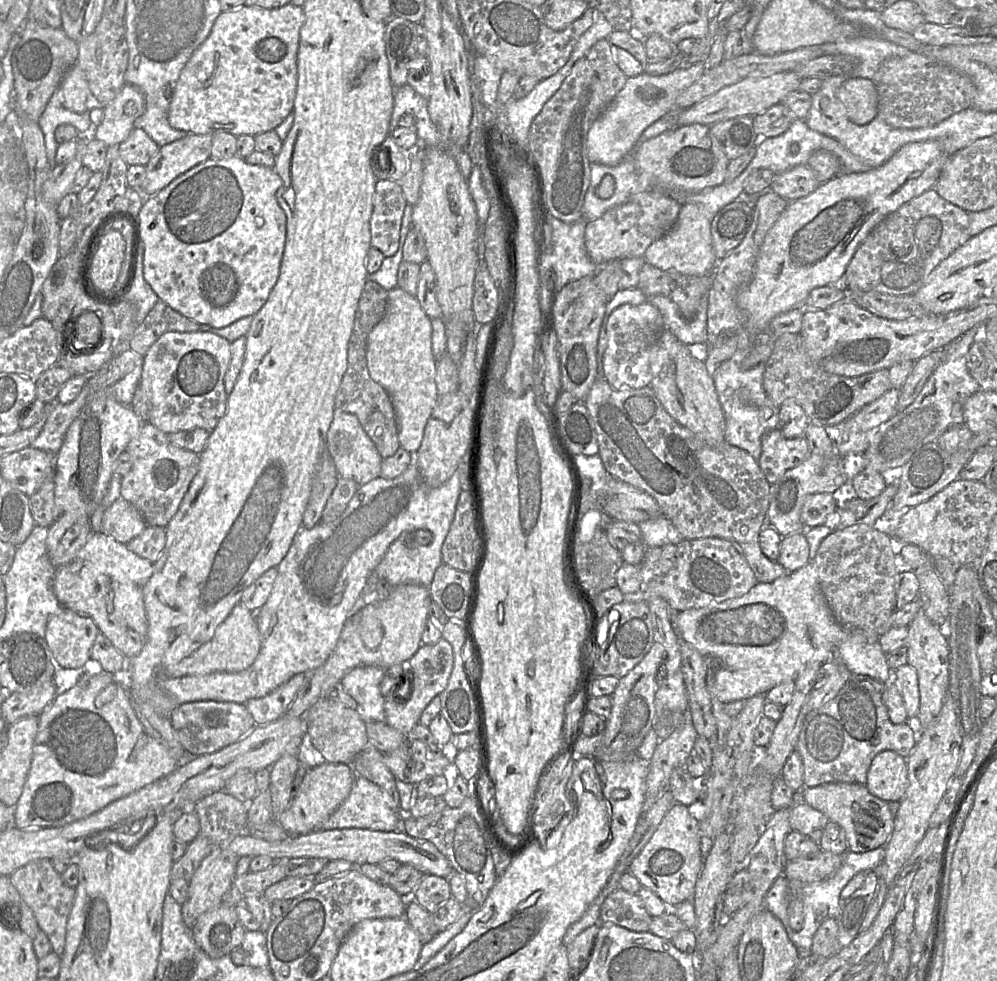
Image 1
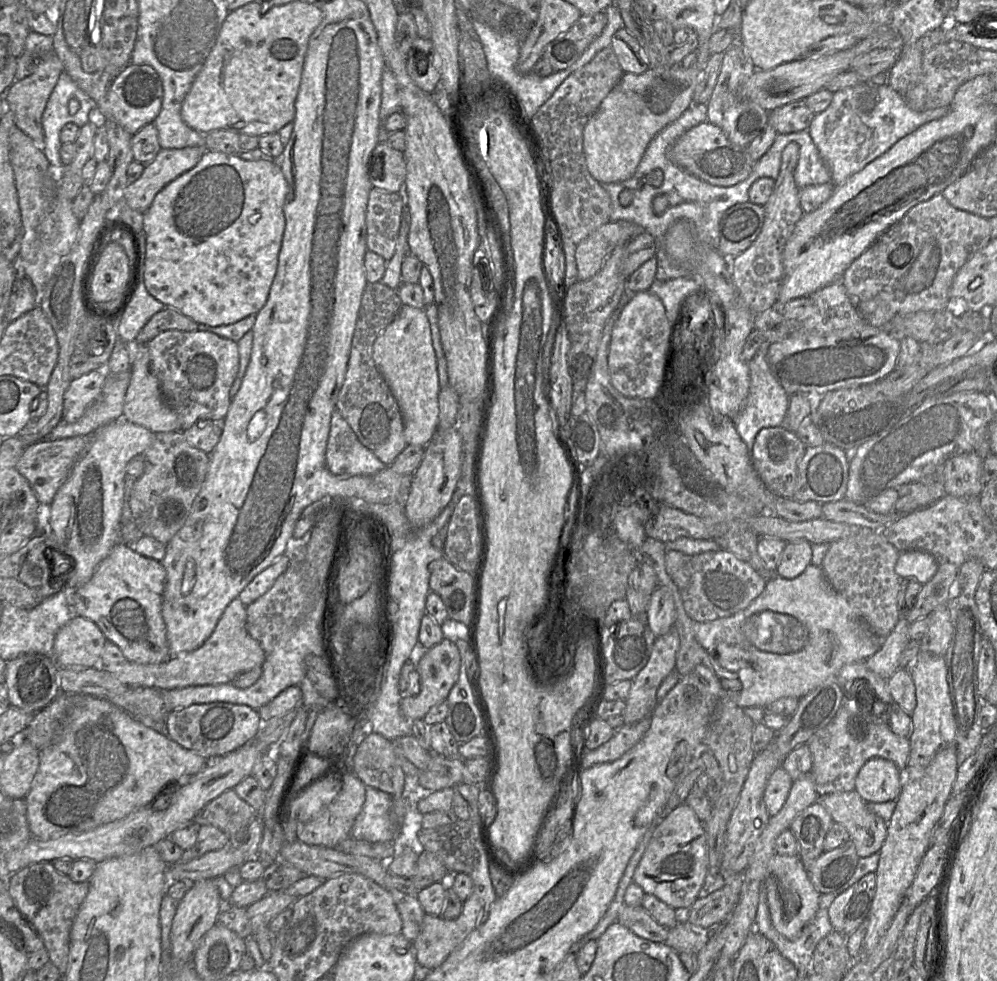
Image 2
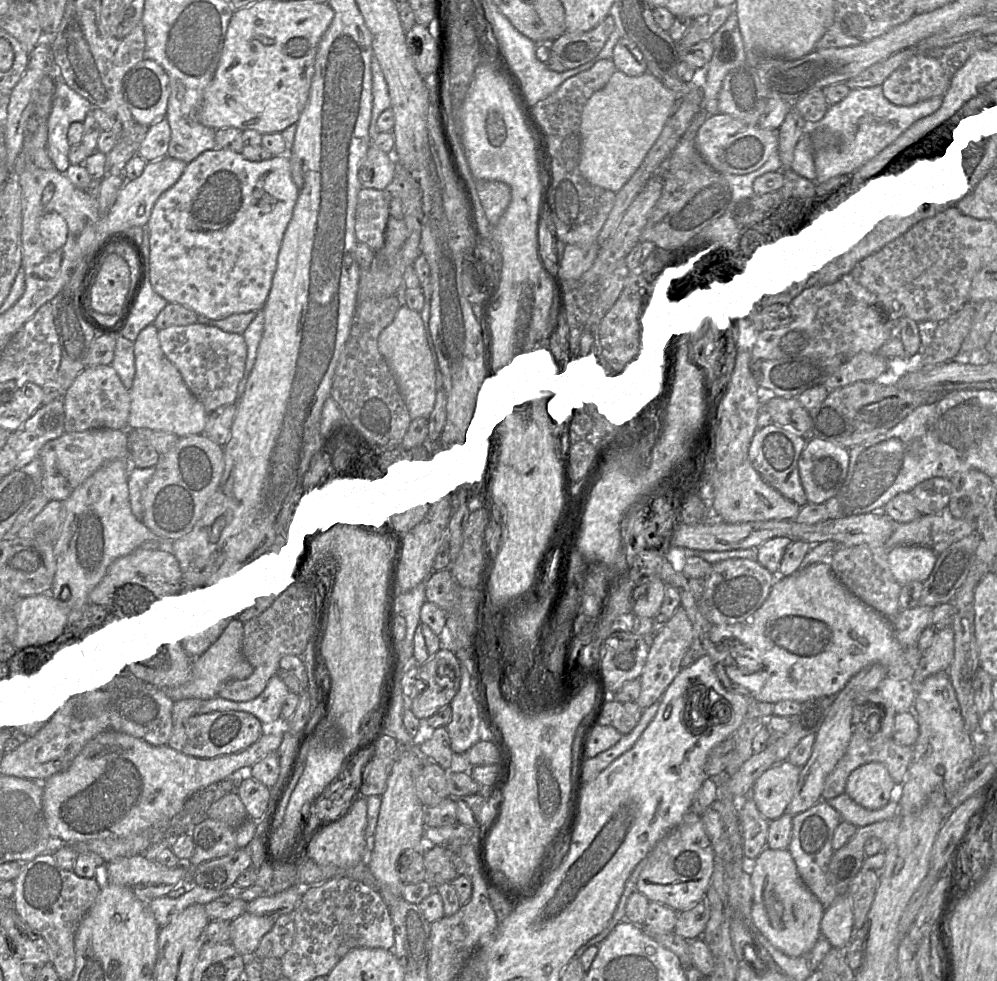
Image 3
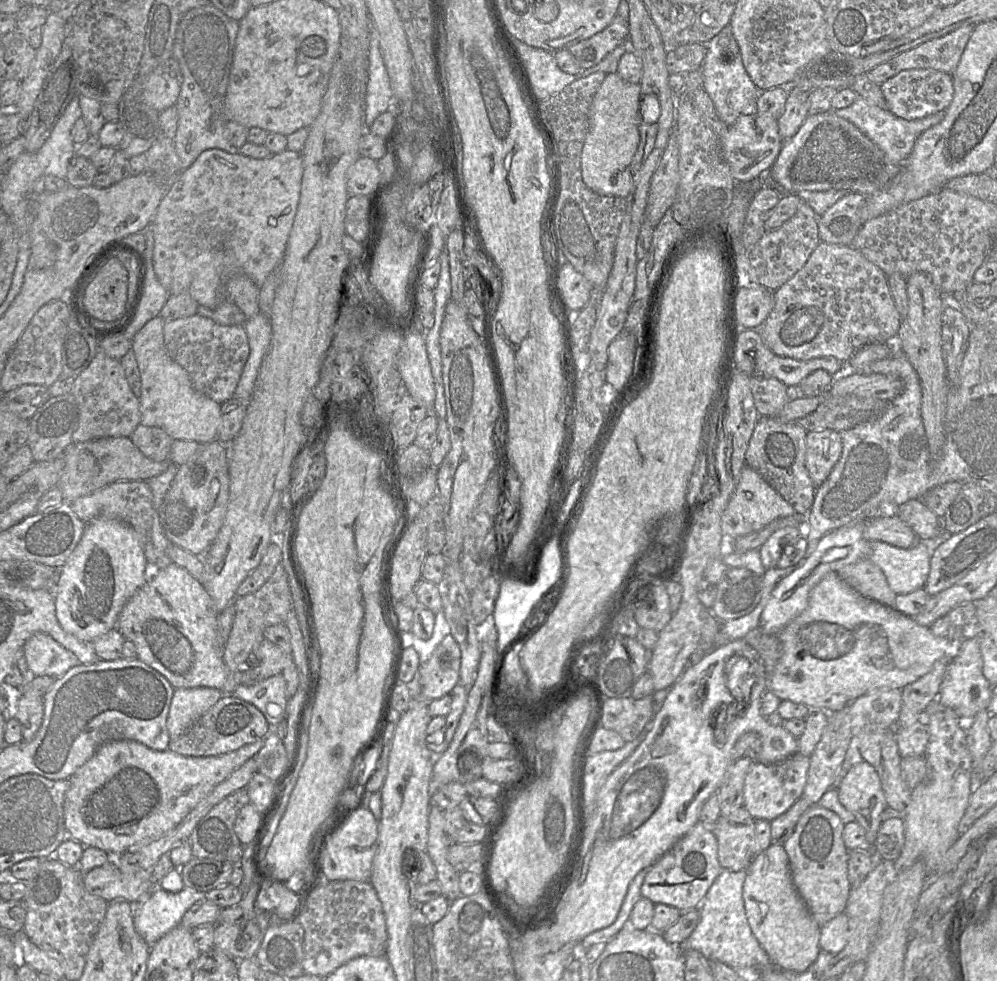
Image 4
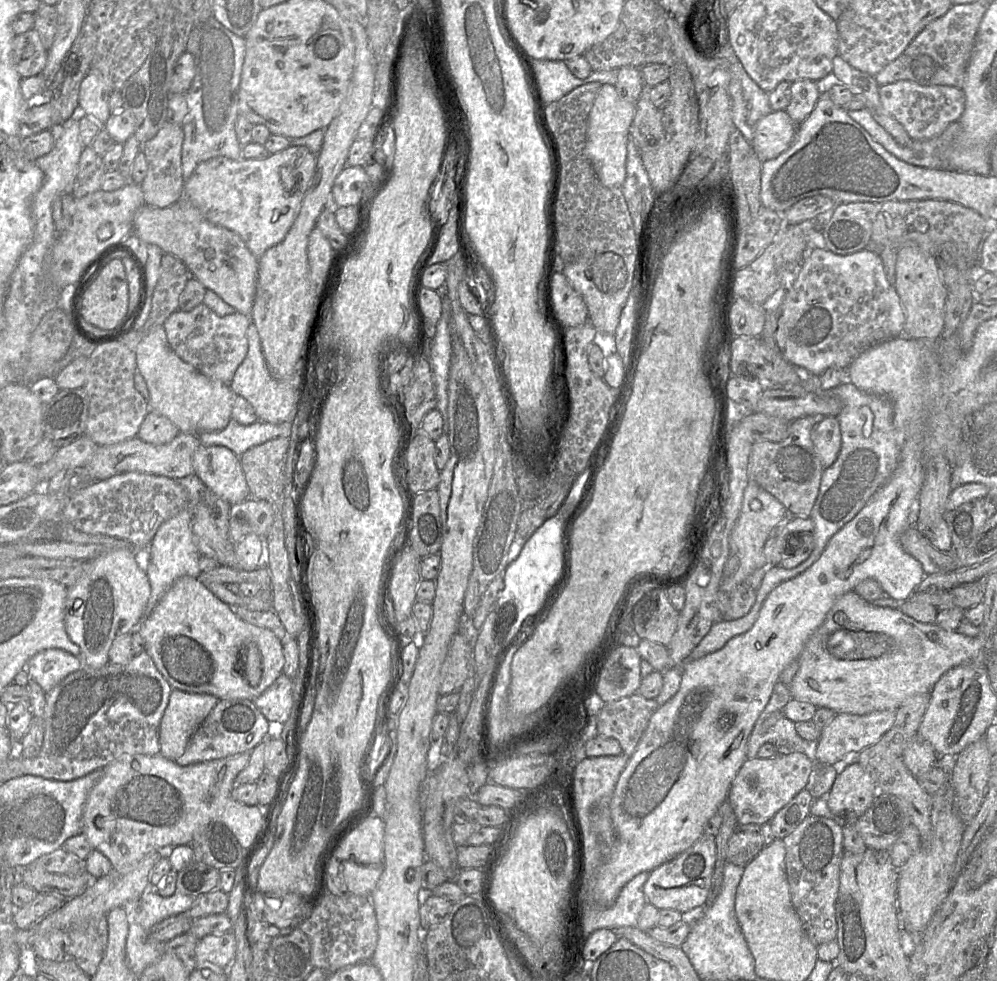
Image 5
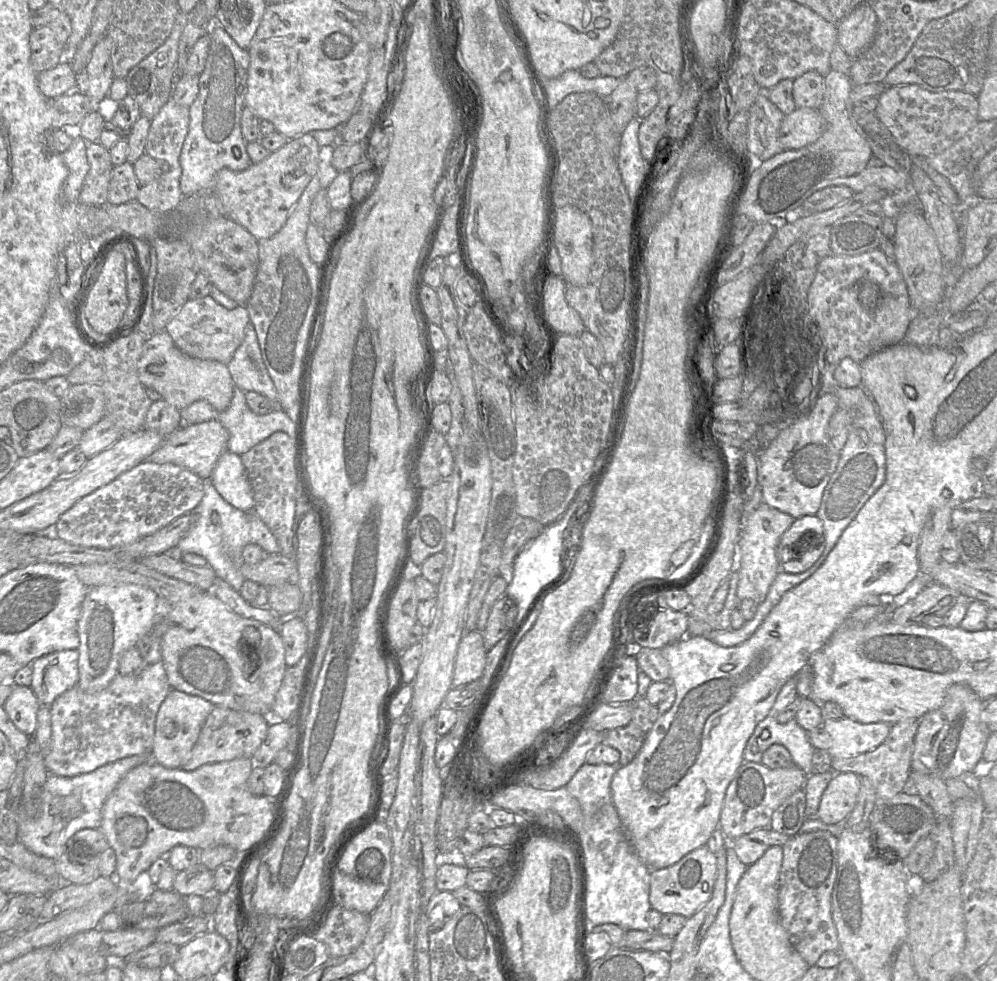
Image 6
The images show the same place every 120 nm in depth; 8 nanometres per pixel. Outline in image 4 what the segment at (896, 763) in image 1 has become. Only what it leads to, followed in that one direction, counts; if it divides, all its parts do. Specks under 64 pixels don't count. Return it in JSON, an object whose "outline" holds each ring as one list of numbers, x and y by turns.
{"outline":[[865,761,854,764,847,771,836,790,841,804,854,815,855,821,864,828,868,842,875,847,878,829,882,822,881,815,888,807,881,781,875,768]]}

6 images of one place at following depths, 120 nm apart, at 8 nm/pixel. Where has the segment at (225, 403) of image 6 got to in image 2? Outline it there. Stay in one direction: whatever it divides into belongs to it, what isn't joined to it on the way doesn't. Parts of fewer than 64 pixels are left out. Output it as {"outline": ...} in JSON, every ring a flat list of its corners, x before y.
{"outline":[[139,344,136,358,131,365,130,383,125,395,122,418,128,422,147,428,153,433,182,430,177,414,164,400,160,383,151,366,147,344]]}

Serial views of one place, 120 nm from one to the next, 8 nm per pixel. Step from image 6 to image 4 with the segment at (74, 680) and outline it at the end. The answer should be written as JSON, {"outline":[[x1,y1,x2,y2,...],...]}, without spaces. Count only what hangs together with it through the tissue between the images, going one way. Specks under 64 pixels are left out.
{"outline":[[44,632,33,634,23,650,27,665,35,676,60,678,70,668,80,664,73,652]]}

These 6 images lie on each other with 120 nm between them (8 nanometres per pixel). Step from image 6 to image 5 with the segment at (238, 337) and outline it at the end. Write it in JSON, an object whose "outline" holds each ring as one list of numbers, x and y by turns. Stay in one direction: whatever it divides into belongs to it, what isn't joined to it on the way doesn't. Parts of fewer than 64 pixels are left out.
{"outline":[[201,303,190,311,173,312,164,322,164,329,168,342,178,357,202,374,230,385,235,371,247,354,246,330,251,322,250,316,237,311,219,316]]}

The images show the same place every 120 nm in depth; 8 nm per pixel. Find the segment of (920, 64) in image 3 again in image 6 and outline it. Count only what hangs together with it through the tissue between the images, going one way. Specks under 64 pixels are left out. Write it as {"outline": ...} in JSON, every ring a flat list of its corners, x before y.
{"outline":[[917,84,888,86,878,96,875,114,898,147,909,156,936,155,965,135,978,121,977,97,962,91,931,92]]}

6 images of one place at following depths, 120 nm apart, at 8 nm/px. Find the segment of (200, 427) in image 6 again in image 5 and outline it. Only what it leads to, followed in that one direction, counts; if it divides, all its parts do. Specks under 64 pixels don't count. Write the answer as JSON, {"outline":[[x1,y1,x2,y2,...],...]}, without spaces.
{"outline":[[179,432,171,442,163,445,153,445,138,437,112,445,98,445,91,459,83,467,75,469,74,482,87,484,127,472,154,474,172,479,183,478,194,474,192,457,200,444,198,435]]}

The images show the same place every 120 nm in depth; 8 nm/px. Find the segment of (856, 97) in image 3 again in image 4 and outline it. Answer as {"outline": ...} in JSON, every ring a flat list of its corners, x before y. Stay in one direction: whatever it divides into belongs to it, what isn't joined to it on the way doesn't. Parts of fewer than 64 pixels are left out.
{"outline":[[857,97,846,108,833,110,836,115,853,123,894,163,903,163,910,155,917,137,928,128,939,123,945,116,945,111,939,111,923,118,906,120,894,115,889,109,882,109,876,105,872,105,860,97]]}

